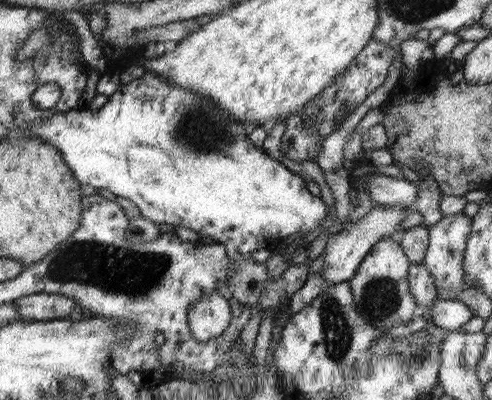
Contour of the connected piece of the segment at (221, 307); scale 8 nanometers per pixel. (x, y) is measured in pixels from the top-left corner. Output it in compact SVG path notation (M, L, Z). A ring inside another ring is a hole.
M220 294L204 295L188 309L190 330L202 342L220 336L230 323L230 303Z

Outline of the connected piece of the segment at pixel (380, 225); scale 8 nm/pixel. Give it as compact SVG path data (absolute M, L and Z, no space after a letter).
M377 205L358 222L351 224L348 229L330 236L324 249L324 263L320 267L320 278L334 284L349 282L355 275L360 262L364 261L370 248L380 242L382 238L397 239L402 233L400 223L404 220L404 208L410 206L386 206Z

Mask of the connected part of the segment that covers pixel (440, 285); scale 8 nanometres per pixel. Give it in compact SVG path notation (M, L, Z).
M464 212L443 216L428 229L428 234L428 249L423 264L434 278L438 299L458 299L460 293L471 287L464 282L462 270L465 249L471 234L471 218Z

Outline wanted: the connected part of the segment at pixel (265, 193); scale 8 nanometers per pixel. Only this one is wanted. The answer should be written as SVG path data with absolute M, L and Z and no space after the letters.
M145 71L142 77L134 79L129 84L123 85L106 98L107 101L99 109L91 109L89 107L68 112L56 112L49 115L48 118L38 120L38 130L36 136L44 142L51 144L63 157L68 168L72 170L73 175L80 180L85 188L106 188L116 194L120 199L128 198L132 200L140 209L141 216L151 220L153 223L166 223L178 226L186 226L200 236L200 240L211 238L221 243L227 251L230 262L246 261L251 259L251 253L264 248L265 242L274 242L283 238L295 238L316 231L316 229L326 220L328 212L324 201L321 197L314 196L305 185L305 181L299 174L294 174L287 169L281 162L266 154L260 147L256 147L249 139L249 135L244 129L243 122L227 118L227 114L217 108L215 104L207 96L198 96L193 92L188 92L183 88L171 86L165 76L158 76L154 72Z

